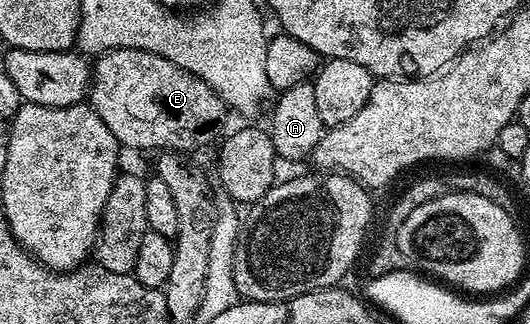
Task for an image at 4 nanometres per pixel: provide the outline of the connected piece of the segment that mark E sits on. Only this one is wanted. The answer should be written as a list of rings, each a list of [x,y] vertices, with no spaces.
[[[117,48],[101,53],[92,68],[92,79],[88,93],[88,103],[96,114],[112,130],[119,145],[126,148],[162,148],[158,150],[182,150],[178,148],[198,148],[206,140],[206,131],[222,120],[224,105],[199,76],[193,76],[188,70],[168,62],[160,54],[148,50]]]

